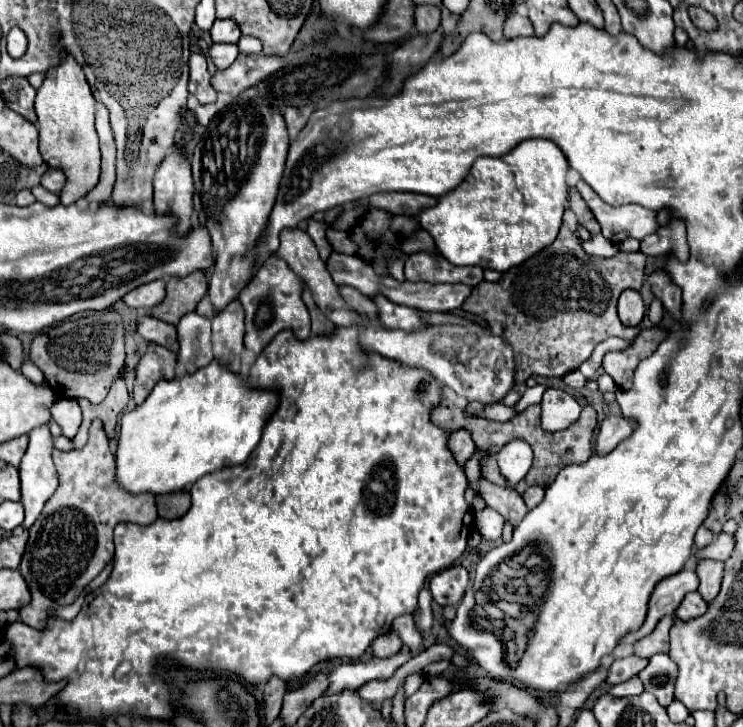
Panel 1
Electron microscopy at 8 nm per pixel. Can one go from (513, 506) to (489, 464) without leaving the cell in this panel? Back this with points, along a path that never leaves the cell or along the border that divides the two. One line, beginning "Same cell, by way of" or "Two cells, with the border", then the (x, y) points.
Two cells, with the border (483, 478), (491, 482), (491, 484), (496, 484), (497, 486), (502, 486), (503, 488), (509, 487)

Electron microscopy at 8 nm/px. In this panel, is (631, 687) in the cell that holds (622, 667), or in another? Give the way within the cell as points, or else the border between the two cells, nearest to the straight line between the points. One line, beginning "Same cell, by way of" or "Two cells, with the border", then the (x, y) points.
Two cells, with the border (607, 687), (614, 686), (615, 684), (621, 684), (621, 682), (626, 682), (631, 678), (637, 677)

